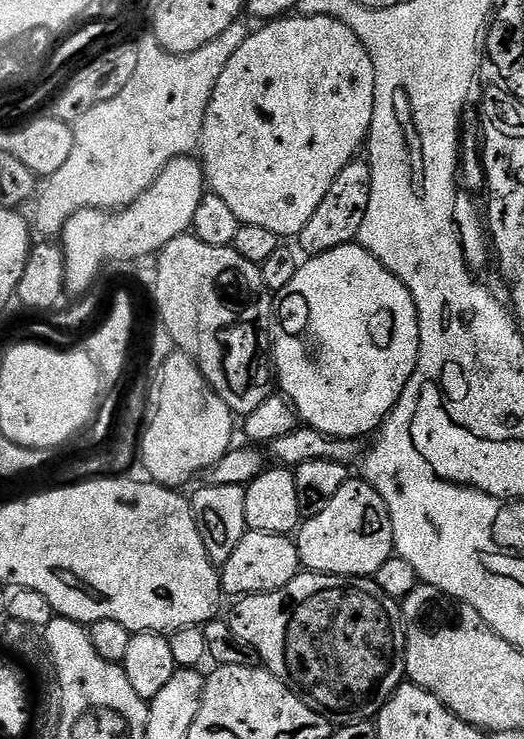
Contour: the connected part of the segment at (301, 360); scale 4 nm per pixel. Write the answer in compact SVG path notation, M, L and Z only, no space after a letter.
M353 242L346 246L338 246L338 250L330 250L321 256L305 259L301 263L298 274L294 274L294 278L290 281L290 286L286 286L286 290L278 293L274 316L278 321L270 336L270 356L274 361L274 380L284 399L296 409L297 417L307 427L333 438L355 441L356 436L370 435L369 437L371 437L392 413L392 408L398 402L402 390L406 390L406 382L410 382L418 362L420 353L418 310L414 306L414 298L410 294L410 290L406 290L406 286L393 272L386 270L386 266L382 266L382 262L378 262L378 258L374 258L374 254L366 251L359 242Z

